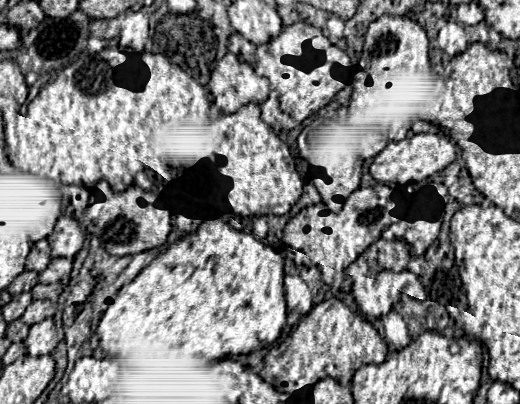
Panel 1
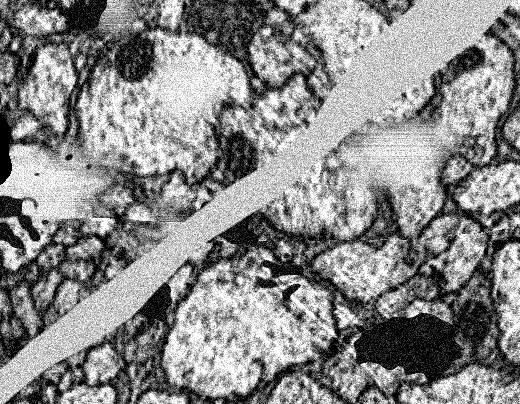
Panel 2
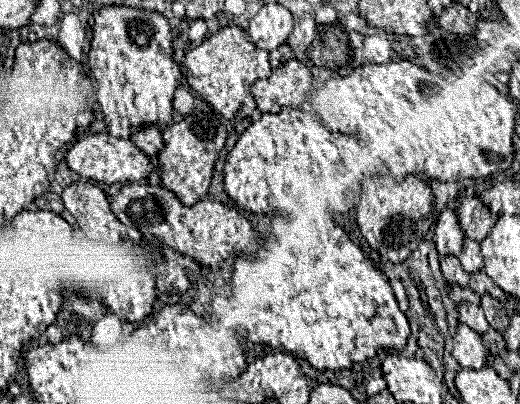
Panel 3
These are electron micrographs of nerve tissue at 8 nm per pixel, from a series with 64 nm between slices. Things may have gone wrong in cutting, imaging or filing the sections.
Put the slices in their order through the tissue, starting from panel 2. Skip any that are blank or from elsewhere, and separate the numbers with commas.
2, 1, 3

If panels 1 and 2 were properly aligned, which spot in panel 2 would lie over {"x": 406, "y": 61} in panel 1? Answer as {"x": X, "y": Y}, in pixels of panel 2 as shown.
{"x": 493, "y": 78}

